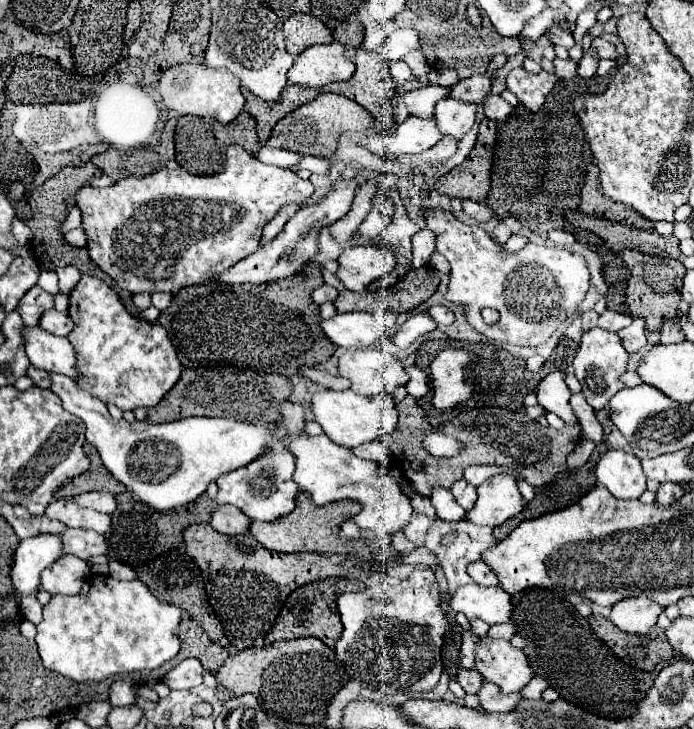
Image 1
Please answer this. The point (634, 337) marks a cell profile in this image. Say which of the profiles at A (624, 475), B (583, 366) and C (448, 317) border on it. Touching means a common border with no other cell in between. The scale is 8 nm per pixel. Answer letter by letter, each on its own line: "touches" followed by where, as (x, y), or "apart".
A: apart
B: touches (622, 343)
C: apart

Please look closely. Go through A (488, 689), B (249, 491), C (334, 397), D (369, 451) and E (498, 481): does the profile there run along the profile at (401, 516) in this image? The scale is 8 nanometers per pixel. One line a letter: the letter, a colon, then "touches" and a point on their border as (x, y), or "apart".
A: apart
B: touches (295, 466)
C: touches (336, 443)
D: touches (365, 459)
E: apart

